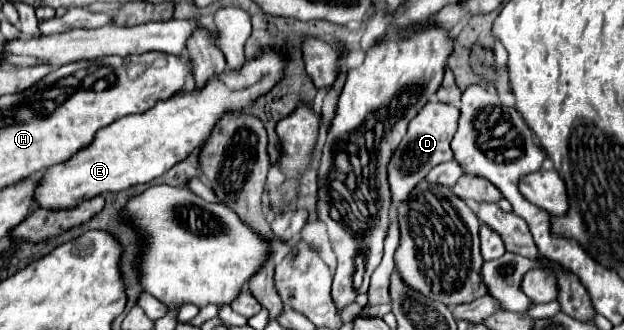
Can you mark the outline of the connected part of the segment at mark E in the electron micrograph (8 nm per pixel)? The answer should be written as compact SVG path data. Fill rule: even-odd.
M263 52L263 56L257 56L251 62L245 62L245 66L237 72L225 72L221 76L213 76L203 90L183 90L169 100L157 102L155 108L143 112L143 114L131 114L125 118L119 118L117 122L109 124L107 128L101 128L95 134L95 140L77 152L77 156L71 156L67 164L53 164L47 168L39 180L39 188L35 188L35 204L37 208L75 208L75 204L81 204L83 200L89 200L91 196L99 196L103 192L119 192L135 184L147 184L153 178L159 178L165 174L171 166L185 160L195 148L199 148L209 132L213 130L215 122L223 116L223 112L231 110L245 110L253 100L257 100L261 94L269 92L279 80L283 78L283 60L275 52Z

